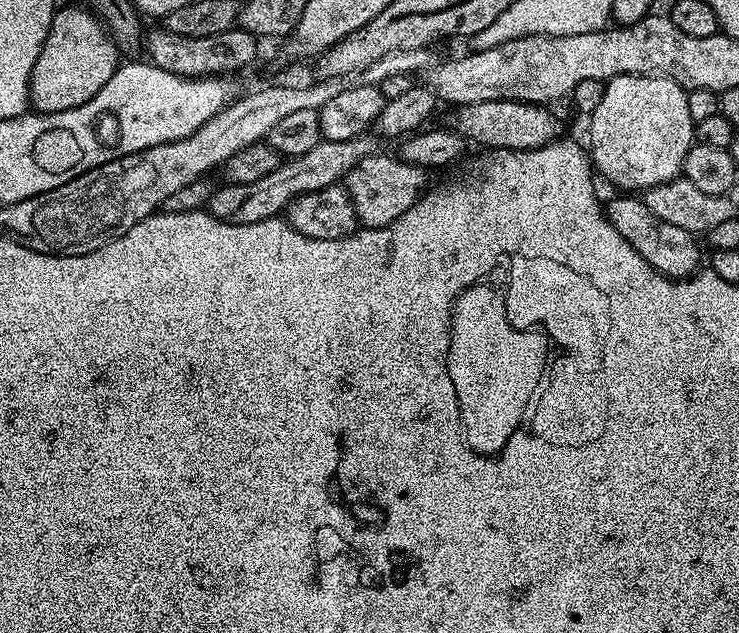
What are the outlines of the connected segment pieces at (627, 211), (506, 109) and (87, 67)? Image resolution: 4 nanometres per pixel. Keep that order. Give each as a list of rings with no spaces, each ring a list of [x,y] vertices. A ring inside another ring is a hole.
[[[635,195],[617,196],[620,196],[617,200],[612,200],[609,204],[607,201],[608,220],[614,226],[614,230],[618,230],[618,234],[622,234],[622,238],[626,238],[626,242],[630,242],[630,246],[634,246],[634,250],[638,250],[638,254],[642,254],[642,258],[646,258],[650,266],[654,266],[654,270],[658,270],[663,276],[688,278],[701,267],[700,248],[696,245],[697,237],[693,233],[682,230],[671,222],[662,222],[662,218],[650,214],[643,199]]]
[[[495,100],[494,102],[474,102],[451,109],[446,120],[447,127],[463,136],[465,141],[481,144],[484,150],[510,148],[515,152],[525,152],[531,148],[541,148],[561,139],[560,120],[552,113],[551,107],[543,104],[525,104],[523,100]]]
[[[83,6],[57,7],[56,15],[53,16],[52,25],[48,31],[48,40],[42,46],[38,62],[34,62],[30,89],[31,107],[37,112],[61,112],[90,102],[90,98],[94,98],[94,94],[98,94],[98,90],[102,90],[104,82],[112,77],[114,71],[112,52],[114,53],[114,45],[111,34],[105,32],[103,24],[99,23],[87,8]]]

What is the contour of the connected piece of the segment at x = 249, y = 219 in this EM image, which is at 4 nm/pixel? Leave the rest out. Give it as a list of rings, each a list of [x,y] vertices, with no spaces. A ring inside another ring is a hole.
[[[372,134],[355,136],[346,142],[322,138],[318,146],[314,146],[314,150],[306,150],[306,154],[285,159],[264,178],[241,184],[221,183],[221,188],[219,185],[209,198],[206,211],[227,224],[257,224],[263,220],[277,219],[294,198],[310,194],[314,190],[322,190],[331,184],[340,184],[344,175],[358,162],[362,162],[362,158],[371,156],[377,151],[376,143],[377,137]]]

